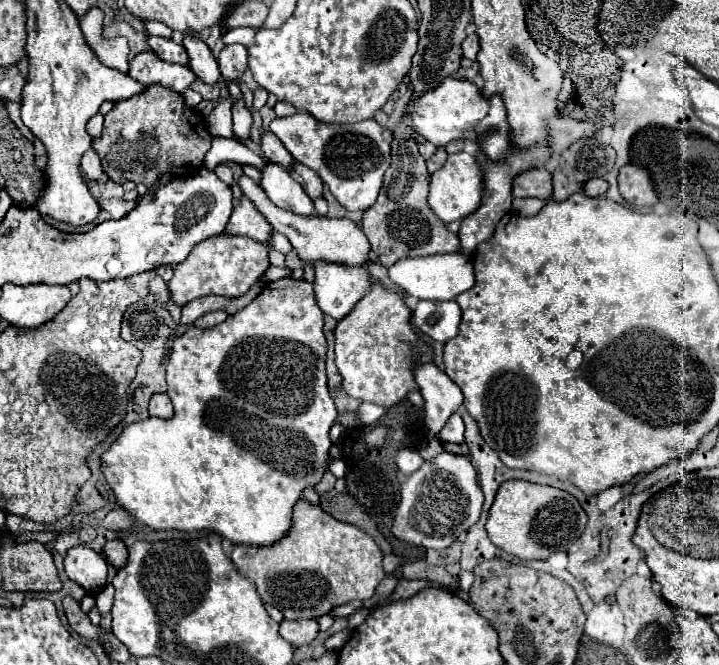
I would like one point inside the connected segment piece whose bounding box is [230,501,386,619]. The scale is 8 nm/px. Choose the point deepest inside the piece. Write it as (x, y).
(322, 563)

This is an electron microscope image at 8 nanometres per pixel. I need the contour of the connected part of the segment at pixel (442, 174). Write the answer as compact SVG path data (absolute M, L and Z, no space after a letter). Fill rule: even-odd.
M460 151L448 155L446 165L432 175L428 205L444 223L454 223L472 215L480 207L482 195L484 195L484 173L480 171L480 165L472 155Z

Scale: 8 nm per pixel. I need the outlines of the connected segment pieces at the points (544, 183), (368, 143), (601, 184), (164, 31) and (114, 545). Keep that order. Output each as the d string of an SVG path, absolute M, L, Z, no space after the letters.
M544 167L540 169L528 169L512 181L512 197L538 197L538 199L550 199L552 195L552 173Z
M294 113L290 117L276 117L270 131L284 143L292 157L310 167L330 187L336 201L348 211L366 211L376 203L382 187L382 177L390 167L392 133L374 119L352 125L328 125L316 121L308 113Z
M590 179L586 185L584 185L584 191L590 195L590 197L600 197L604 195L608 189L608 183L606 179Z
M144 21L144 27L146 27L146 31L148 31L150 35L160 35L160 37L166 37L166 39L170 39L170 35L172 35L172 29L170 29L170 27L166 27L164 23Z
M116 539L116 541L106 541L100 553L102 553L104 559L106 559L112 567L116 567L116 569L120 569L120 567L126 565L128 549L124 547L124 543L122 543L120 539Z

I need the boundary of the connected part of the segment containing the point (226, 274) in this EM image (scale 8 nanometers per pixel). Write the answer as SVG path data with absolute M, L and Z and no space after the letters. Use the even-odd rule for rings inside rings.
M226 233L200 241L186 257L186 261L174 265L174 275L168 281L170 301L178 307L184 307L186 303L206 295L222 295L222 297L244 295L268 269L270 265L268 251L270 247L264 247L254 239L238 237L238 235L232 237Z

